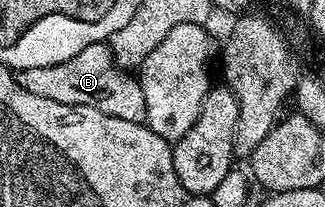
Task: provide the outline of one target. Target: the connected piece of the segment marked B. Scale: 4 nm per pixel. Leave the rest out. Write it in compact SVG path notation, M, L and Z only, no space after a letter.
M107 42L86 45L86 49L82 49L82 53L74 53L74 57L70 57L70 61L21 71L18 78L23 87L30 89L30 93L38 93L38 97L50 97L50 101L62 101L66 105L90 105L90 109L110 113L110 117L122 117L122 121L144 123L146 117L146 97L142 97L142 85L139 78L125 68L119 67L114 61L112 49Z

